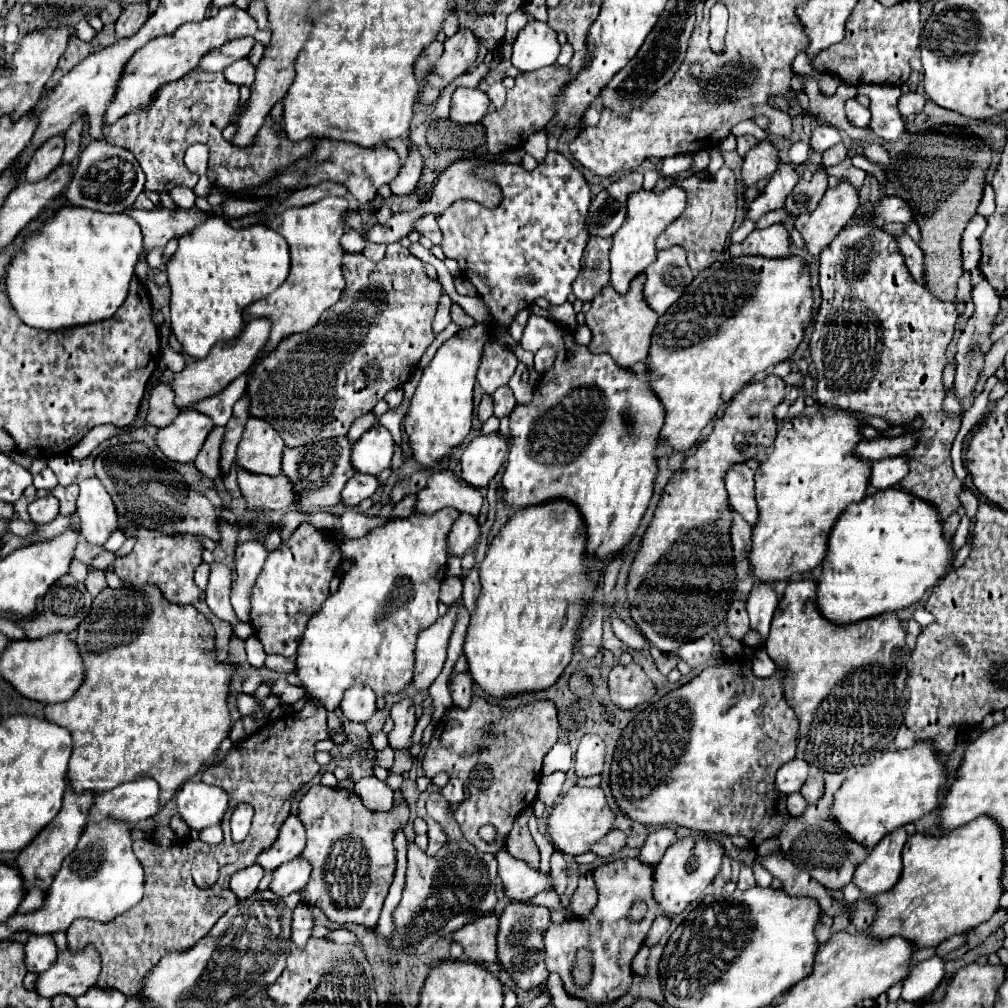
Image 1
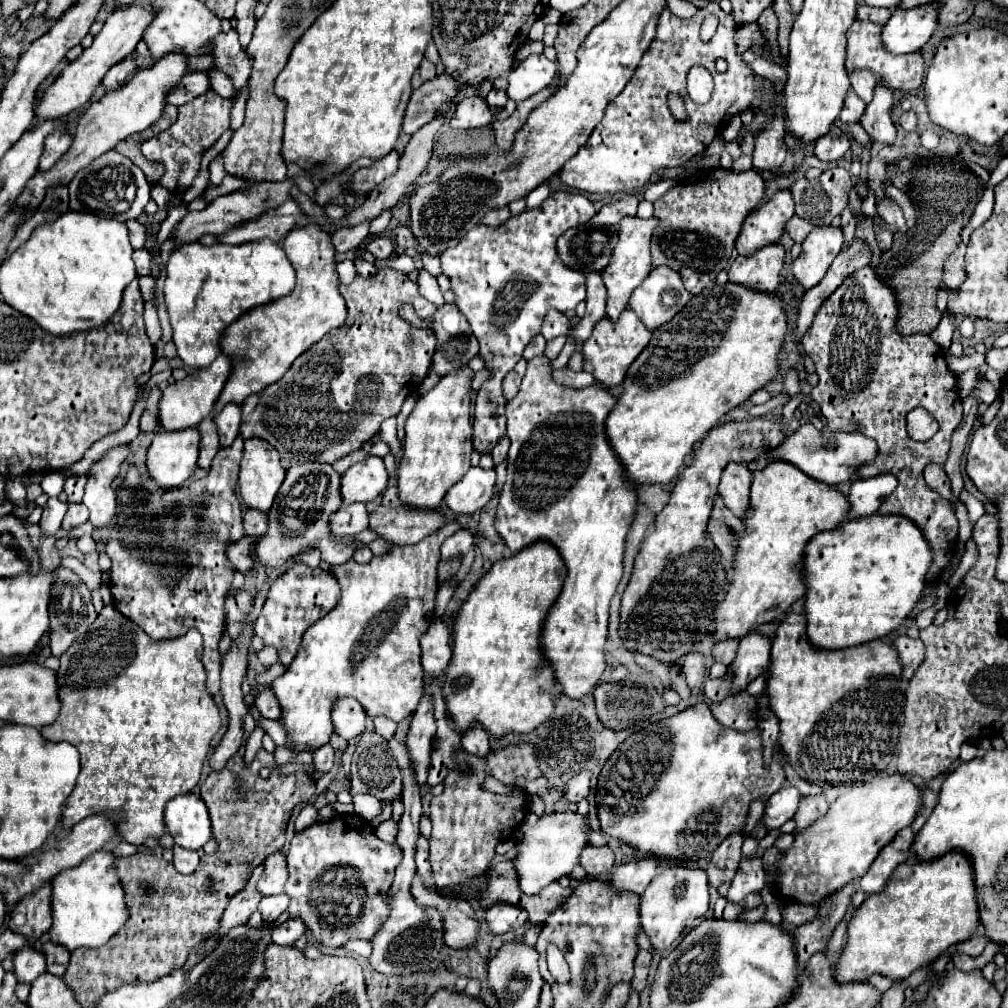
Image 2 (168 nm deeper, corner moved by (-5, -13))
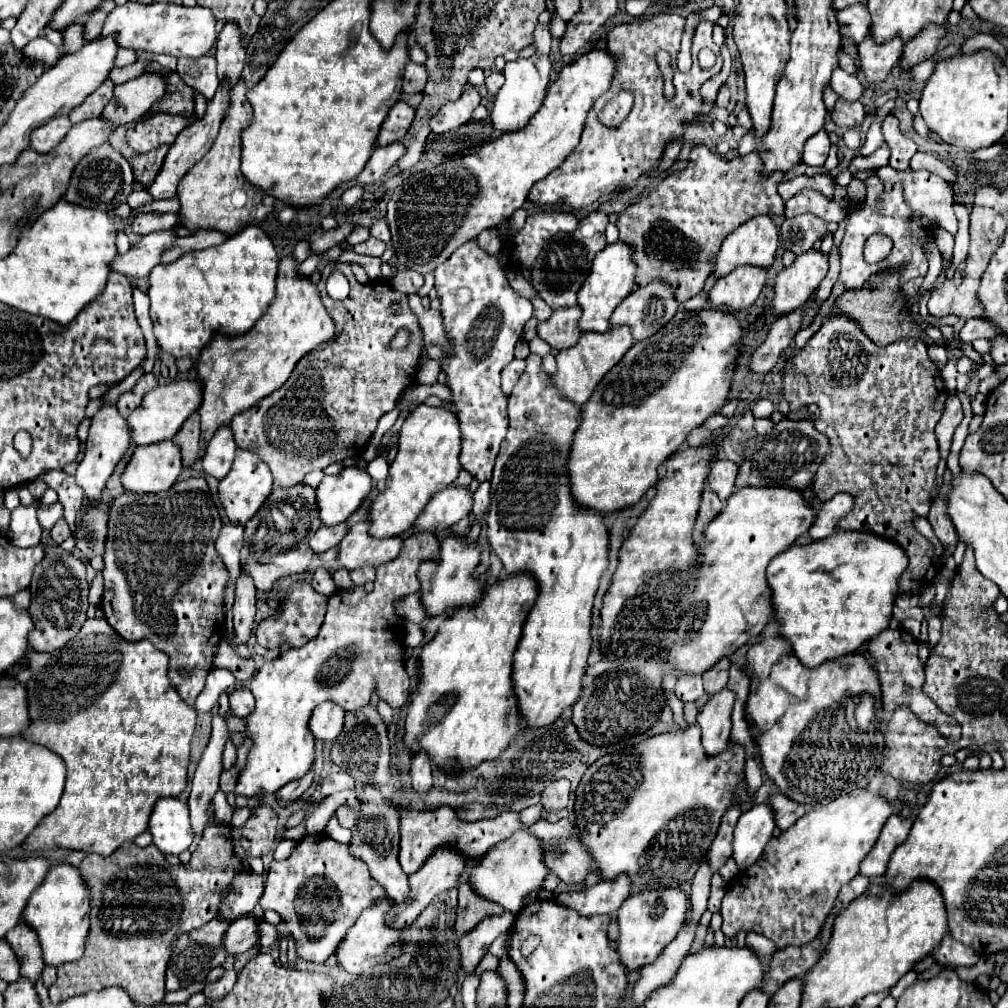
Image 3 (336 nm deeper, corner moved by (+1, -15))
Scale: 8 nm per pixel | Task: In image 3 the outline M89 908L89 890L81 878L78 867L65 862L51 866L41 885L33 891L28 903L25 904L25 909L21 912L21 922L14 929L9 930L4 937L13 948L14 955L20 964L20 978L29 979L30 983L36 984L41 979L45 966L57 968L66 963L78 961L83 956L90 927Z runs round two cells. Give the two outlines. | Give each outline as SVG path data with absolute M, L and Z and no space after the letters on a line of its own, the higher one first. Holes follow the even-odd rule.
M65 862L51 866L21 912L21 921L33 929L39 938L46 966L57 968L78 961L83 956L90 927L89 908L89 890L78 867Z
M21 921L14 929L9 930L4 938L13 948L14 955L18 959L20 978L29 979L30 983L36 984L41 979L46 965L35 931Z

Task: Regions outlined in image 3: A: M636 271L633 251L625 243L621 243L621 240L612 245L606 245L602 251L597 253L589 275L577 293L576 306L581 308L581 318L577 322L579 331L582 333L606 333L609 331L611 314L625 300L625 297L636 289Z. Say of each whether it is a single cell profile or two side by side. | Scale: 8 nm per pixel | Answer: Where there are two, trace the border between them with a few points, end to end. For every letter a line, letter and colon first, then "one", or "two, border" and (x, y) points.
A: one

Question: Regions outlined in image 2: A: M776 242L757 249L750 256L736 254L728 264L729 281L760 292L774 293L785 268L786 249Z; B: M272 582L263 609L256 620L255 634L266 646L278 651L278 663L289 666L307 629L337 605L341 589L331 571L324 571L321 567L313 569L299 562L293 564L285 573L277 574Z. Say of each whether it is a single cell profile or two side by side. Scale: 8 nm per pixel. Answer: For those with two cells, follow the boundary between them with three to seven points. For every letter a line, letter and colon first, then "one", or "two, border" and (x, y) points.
A: one
B: one

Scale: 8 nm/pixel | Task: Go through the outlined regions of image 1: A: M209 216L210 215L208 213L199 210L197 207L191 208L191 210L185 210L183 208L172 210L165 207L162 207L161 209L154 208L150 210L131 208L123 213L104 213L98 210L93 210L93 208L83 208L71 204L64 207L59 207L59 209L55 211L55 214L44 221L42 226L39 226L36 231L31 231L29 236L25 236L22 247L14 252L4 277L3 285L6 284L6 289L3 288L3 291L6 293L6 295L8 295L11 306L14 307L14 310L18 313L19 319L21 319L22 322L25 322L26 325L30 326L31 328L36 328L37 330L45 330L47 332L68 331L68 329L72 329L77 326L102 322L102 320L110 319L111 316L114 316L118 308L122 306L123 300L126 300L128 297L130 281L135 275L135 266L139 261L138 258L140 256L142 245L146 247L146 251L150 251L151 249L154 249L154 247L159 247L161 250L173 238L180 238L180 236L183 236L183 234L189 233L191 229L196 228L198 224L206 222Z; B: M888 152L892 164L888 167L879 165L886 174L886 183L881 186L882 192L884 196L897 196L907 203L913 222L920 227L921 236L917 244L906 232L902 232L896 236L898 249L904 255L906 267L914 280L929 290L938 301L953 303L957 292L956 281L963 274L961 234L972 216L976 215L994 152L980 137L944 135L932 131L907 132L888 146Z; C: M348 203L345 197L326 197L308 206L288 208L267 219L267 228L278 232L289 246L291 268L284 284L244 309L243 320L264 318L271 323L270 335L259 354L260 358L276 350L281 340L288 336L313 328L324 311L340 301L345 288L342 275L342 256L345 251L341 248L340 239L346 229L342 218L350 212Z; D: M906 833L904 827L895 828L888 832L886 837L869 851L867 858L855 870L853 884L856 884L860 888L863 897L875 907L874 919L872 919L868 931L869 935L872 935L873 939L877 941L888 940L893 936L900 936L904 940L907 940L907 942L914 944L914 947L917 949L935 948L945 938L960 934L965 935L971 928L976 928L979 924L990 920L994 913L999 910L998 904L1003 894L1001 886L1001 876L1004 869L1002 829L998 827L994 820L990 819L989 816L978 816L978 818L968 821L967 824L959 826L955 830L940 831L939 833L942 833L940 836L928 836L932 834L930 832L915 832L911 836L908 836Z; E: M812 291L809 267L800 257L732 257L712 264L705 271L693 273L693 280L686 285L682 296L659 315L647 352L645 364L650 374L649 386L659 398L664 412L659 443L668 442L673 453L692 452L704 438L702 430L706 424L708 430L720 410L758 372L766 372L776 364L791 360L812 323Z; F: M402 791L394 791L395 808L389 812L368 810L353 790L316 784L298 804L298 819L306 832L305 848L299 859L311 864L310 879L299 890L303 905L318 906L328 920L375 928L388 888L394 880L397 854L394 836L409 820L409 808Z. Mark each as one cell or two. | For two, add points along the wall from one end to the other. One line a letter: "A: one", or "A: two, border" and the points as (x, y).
A: two, border (123, 212), (129, 215), (137, 224), (142, 234), (143, 244)
B: two, border (918, 244), (923, 254), (923, 284)
C: one
D: two, border (909, 836), (901, 850), (901, 871), (897, 881), (887, 891), (882, 891), (866, 898)
E: one
F: one

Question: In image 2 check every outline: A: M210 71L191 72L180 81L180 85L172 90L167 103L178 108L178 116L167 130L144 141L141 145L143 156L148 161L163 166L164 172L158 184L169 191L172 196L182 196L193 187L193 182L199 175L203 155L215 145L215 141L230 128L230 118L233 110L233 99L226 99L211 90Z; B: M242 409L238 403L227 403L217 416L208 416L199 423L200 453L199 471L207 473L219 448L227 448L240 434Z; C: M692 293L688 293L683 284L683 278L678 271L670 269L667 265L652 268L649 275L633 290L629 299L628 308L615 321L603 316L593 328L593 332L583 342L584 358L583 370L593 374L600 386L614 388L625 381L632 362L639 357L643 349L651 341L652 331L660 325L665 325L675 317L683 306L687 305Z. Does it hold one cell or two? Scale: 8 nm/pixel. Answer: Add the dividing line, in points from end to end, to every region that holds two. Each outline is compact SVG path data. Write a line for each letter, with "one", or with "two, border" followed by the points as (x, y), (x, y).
A: two, border (210, 90), (193, 99), (177, 107)
B: two, border (212, 416), (217, 432), (220, 447)
C: two, border (628, 308), (635, 313), (651, 332)

